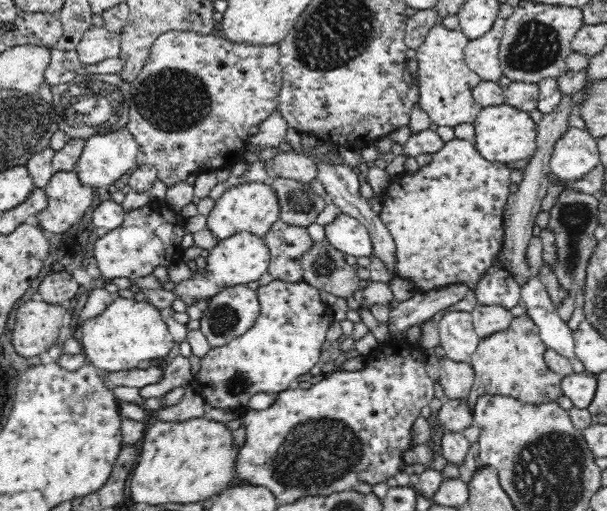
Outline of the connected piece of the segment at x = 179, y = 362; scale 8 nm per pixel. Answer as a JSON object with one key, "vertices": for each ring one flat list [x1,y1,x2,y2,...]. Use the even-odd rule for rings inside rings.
{"vertices":[[179,354,163,368,163,376,160,381,138,388,139,395,144,401,150,398,162,399,175,387,187,385,190,382,191,377,190,359]]}

